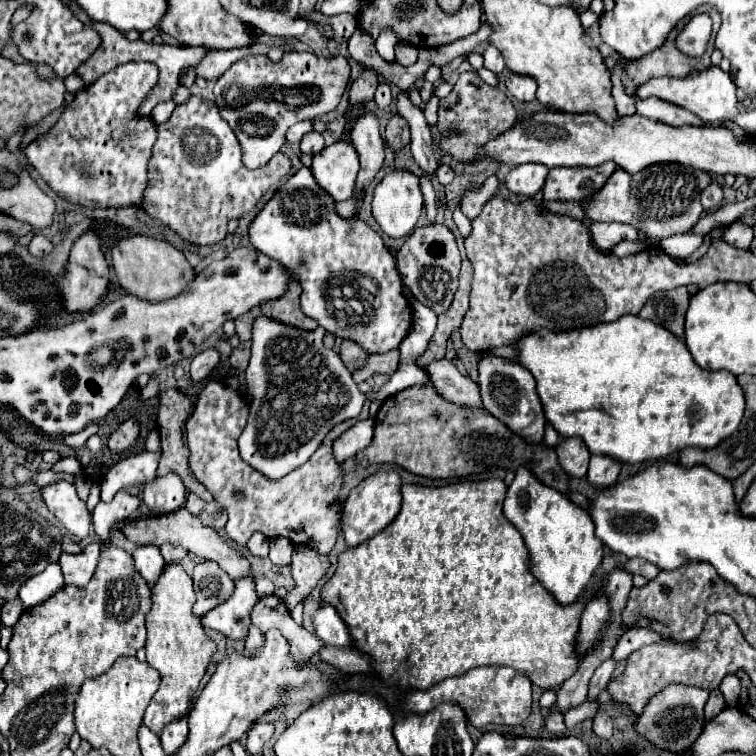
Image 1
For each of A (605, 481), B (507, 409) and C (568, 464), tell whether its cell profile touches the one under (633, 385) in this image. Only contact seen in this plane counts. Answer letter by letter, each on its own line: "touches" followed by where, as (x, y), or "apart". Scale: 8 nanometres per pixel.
A: touches (609, 457)
B: touches (535, 387)
C: touches (579, 438)

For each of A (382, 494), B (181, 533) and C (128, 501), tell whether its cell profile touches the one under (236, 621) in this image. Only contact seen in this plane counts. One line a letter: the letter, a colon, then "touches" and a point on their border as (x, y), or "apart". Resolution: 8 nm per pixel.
A: apart
B: touches (243, 578)
C: apart

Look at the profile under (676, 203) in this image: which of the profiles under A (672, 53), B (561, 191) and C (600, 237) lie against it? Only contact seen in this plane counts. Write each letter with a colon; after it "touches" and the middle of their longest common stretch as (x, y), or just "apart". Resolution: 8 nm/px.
A: apart
B: touches (602, 188)
C: touches (617, 222)

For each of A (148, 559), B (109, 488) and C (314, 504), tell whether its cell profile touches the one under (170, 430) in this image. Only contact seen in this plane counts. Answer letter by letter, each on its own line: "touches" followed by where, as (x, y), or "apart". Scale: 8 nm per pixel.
A: apart
B: touches (157, 465)
C: touches (189, 456)

